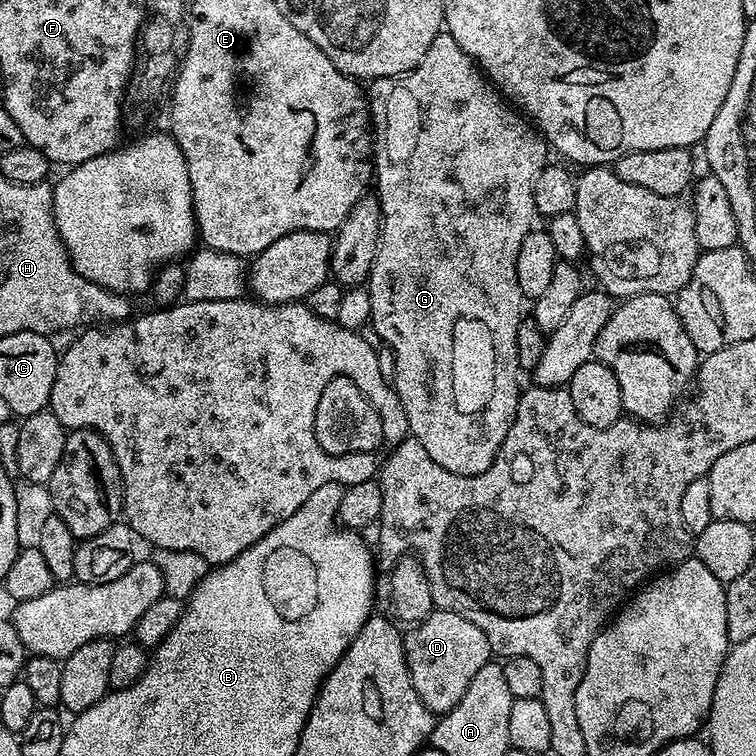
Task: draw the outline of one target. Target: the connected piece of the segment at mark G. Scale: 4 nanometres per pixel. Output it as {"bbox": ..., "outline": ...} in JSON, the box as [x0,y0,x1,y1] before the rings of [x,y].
{"bbox":[366,30,550,474],"outline":[[[446,30],[441,31],[434,42],[430,42],[426,58],[422,58],[422,62],[418,62],[414,70],[403,72],[401,76],[387,76],[371,81],[367,85],[366,95],[370,115],[378,129],[374,136],[374,192],[380,202],[380,241],[366,281],[372,311],[370,322],[381,341],[392,347],[392,356],[396,359],[394,387],[402,402],[402,410],[406,410],[411,439],[422,442],[422,446],[426,446],[426,454],[430,454],[430,458],[434,458],[438,466],[446,466],[446,470],[454,474],[482,474],[482,470],[490,470],[510,430],[520,401],[522,369],[519,366],[516,341],[522,319],[522,297],[518,286],[518,250],[522,247],[522,238],[533,231],[532,220],[537,219],[534,178],[538,178],[544,165],[549,163],[550,145],[501,95],[496,85],[484,75],[480,65],[470,54],[466,54],[466,50],[462,50],[462,46],[458,46],[458,42],[454,42],[454,38]]]}

